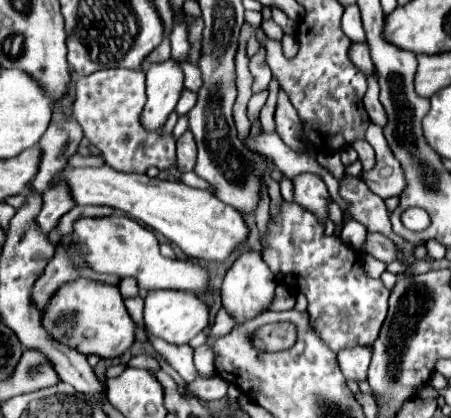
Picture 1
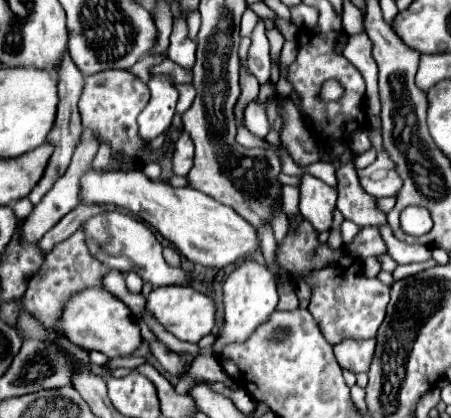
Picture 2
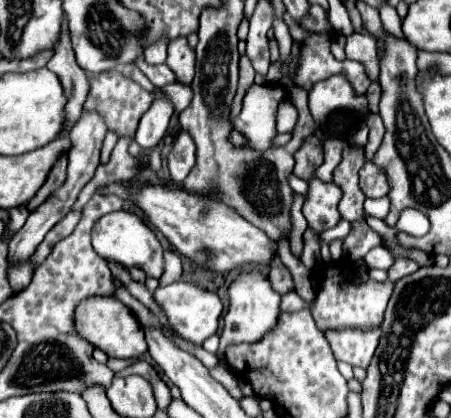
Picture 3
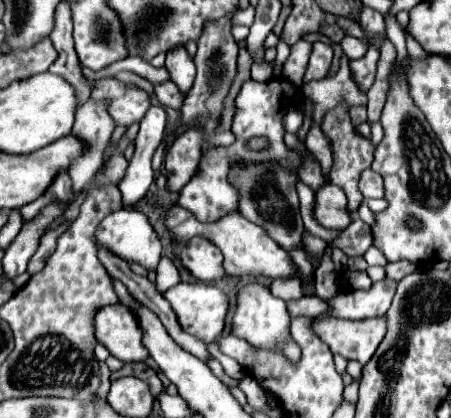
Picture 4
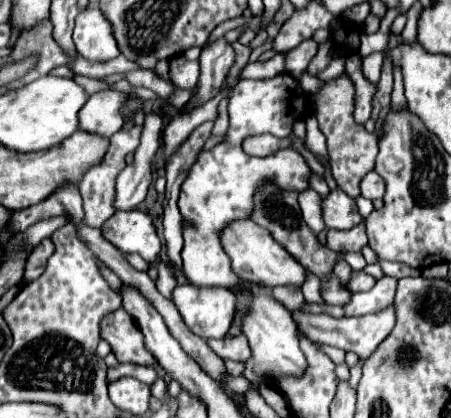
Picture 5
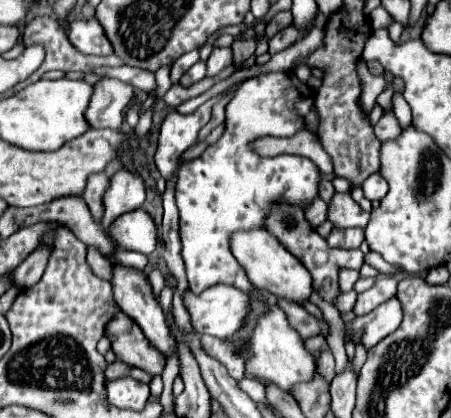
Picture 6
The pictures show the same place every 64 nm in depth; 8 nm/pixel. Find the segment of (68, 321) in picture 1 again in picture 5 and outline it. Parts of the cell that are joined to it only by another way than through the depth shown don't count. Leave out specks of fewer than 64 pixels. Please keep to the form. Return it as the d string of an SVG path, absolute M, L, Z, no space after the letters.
M118 308L116 312L108 314L102 320L100 328L102 328L100 332L102 338L110 344L118 362L132 362L150 368L158 366L156 360L152 360L152 352L144 348L142 332L138 330L136 322L124 308Z

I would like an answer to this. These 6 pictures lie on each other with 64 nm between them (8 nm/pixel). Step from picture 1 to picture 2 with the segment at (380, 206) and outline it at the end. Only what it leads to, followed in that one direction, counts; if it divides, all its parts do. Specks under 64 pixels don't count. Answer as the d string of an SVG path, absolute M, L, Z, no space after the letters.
M354 160L342 164L336 170L336 178L338 178L336 210L340 210L346 220L352 220L358 226L378 226L386 222L386 216L378 214L378 210L374 208L374 198L362 190L356 176Z

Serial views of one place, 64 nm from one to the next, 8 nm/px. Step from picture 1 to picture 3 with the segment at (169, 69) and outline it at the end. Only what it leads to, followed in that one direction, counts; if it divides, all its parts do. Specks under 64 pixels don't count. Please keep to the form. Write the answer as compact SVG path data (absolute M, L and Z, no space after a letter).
M156 88L156 92L154 92L154 102L152 102L152 106L148 108L148 112L142 116L134 140L136 140L142 148L146 148L146 150L158 146L158 142L160 142L162 136L166 134L166 128L168 128L168 122L170 122L170 116L172 116L172 114L174 114L172 104L170 104L170 102L160 94L160 90Z

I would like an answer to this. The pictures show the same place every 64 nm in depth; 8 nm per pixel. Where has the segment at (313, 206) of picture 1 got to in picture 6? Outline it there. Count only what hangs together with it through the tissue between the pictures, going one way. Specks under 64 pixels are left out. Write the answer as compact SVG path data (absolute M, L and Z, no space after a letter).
M336 194L328 204L328 220L336 228L366 228L370 212L364 212L350 194Z

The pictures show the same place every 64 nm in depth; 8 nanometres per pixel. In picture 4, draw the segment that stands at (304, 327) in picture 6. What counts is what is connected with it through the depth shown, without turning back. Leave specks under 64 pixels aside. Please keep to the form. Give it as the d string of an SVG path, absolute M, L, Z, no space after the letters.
M332 316L312 318L314 334L326 342L332 352L342 354L346 360L354 358L360 364L366 364L374 356L386 328L386 316L370 320L340 320Z

